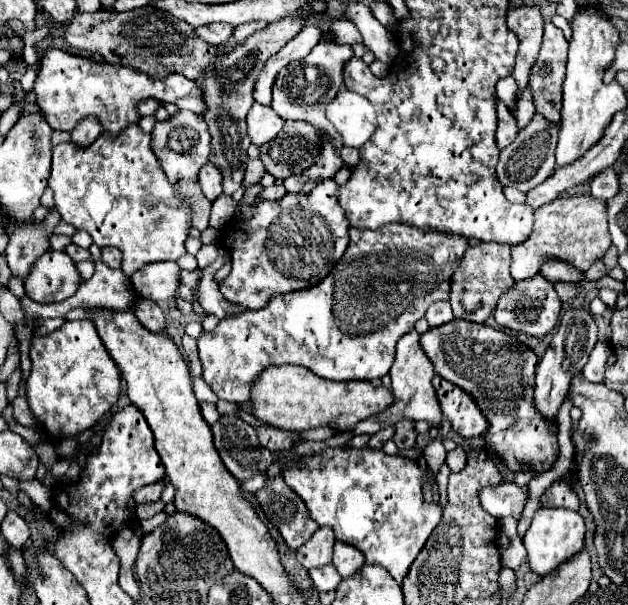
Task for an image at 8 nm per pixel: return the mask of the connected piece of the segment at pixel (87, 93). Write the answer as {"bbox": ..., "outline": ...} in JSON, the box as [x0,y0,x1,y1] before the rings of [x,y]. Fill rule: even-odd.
{"bbox":[34,48,204,138],"outline":[[[58,48],[44,52],[42,70],[34,82],[36,104],[40,106],[46,122],[52,130],[70,132],[84,118],[96,118],[102,124],[102,132],[110,138],[116,138],[120,130],[126,130],[132,124],[140,122],[138,104],[148,98],[158,98],[160,102],[172,102],[180,110],[190,110],[196,114],[204,112],[202,92],[194,80],[188,80],[180,74],[168,74],[164,80],[152,78],[140,70],[126,66],[112,66],[108,62],[96,62],[86,56],[70,54]]]}

